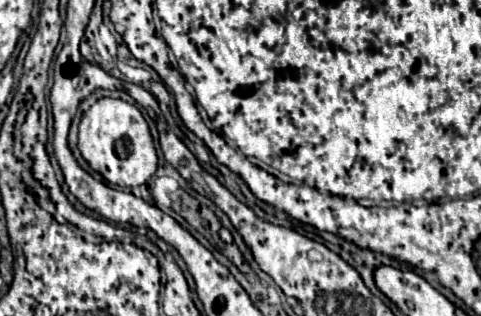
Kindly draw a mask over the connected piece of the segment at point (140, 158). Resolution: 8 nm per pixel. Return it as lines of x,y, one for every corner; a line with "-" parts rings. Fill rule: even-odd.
100,98
84,112
78,126
78,148
90,168
116,186
142,186
156,174
158,156
148,124
142,112
124,100

